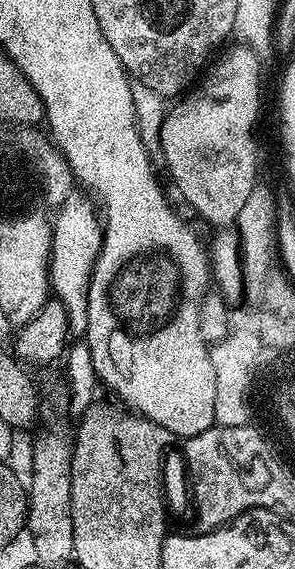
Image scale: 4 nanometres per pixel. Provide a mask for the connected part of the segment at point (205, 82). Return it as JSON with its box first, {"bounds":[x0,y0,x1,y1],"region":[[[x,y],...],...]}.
{"bounds":[158,44,259,228],"region":[[[245,44],[237,45],[223,58],[215,57],[197,85],[167,109],[166,119],[162,121],[162,131],[158,137],[160,154],[166,157],[166,166],[170,169],[183,200],[194,206],[195,212],[204,221],[211,222],[214,226],[229,228],[235,225],[238,208],[252,192],[256,185],[254,177],[258,174],[258,154],[254,151],[254,125],[258,122],[259,55]]]}

